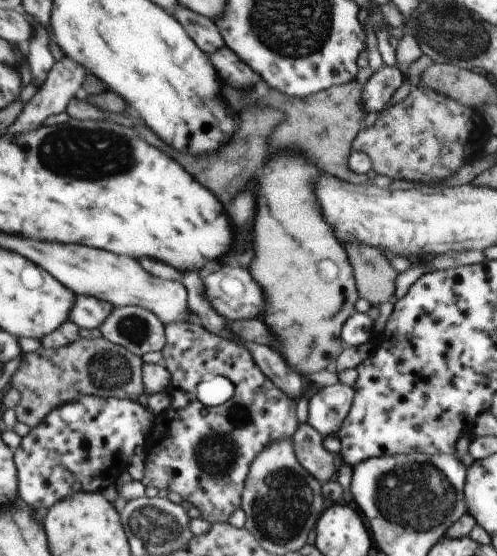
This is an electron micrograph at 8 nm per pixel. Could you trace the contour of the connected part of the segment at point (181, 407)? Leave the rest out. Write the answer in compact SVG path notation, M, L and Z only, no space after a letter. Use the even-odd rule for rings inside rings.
M170 323L165 326L165 331L168 345L164 347L161 353L163 355L163 364L170 370L172 377L172 383L170 385L170 390L168 391L168 395L171 398L171 404L170 408L165 412L168 415L168 419L166 419L166 423L168 423L166 427L168 435L159 436L154 432L146 444L143 452L143 456L145 457L145 476L143 477L142 483L144 486L157 487L160 491L166 489L166 491L180 495L182 500L188 501L188 503L191 503L192 506L200 511L202 518L211 521L213 524L226 522L227 519L231 517L231 514L242 506L243 487L246 485L247 475L250 473L251 463L254 461L256 455L258 455L260 451L264 451L264 447L270 445L270 443L276 441L276 439L291 439L292 434L298 429L299 424L294 413L296 401L290 399L287 395L284 395L284 392L280 391L280 388L277 388L271 380L264 377L263 372L256 367L251 352L246 351L242 345L236 345L233 341L222 339L220 335L214 335L214 333L208 331L208 329L200 323ZM214 376L222 376L228 379L233 385L233 394L228 401L221 403L218 407L208 407L208 405L204 405L204 403L198 399L198 385L206 380L211 380Z

